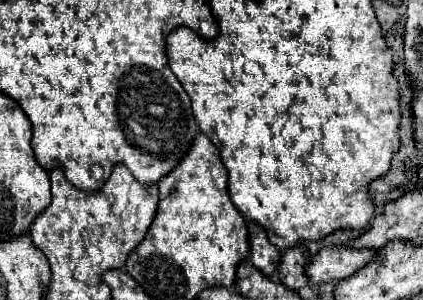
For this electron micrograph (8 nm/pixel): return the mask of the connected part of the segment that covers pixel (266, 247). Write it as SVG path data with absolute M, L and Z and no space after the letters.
M249 222L249 242L251 242L251 262L265 276L273 276L277 270L277 262L281 260L281 252L267 240L267 234L255 222Z

